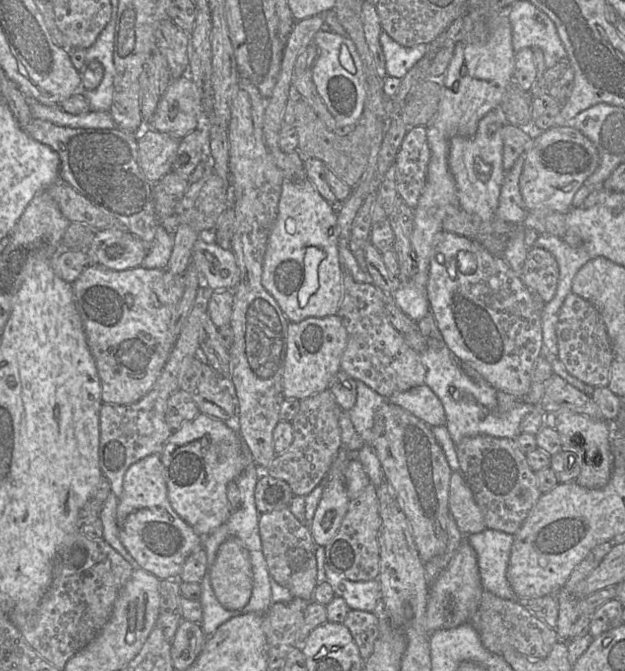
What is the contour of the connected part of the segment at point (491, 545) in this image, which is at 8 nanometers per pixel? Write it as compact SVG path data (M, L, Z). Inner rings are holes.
M486 528L463 536L463 540L467 540L476 553L484 590L505 600L518 601L507 579L514 535Z

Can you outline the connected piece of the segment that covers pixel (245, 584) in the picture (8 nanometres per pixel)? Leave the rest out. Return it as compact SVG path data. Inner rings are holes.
M237 537L221 544L210 569L211 585L219 602L228 610L241 610L253 589L249 551Z

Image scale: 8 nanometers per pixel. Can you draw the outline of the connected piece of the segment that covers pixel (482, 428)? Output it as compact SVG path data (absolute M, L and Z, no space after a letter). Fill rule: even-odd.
M427 338L428 347L420 354L425 368L424 384L427 385L441 401L447 428L455 444L464 437L488 435L498 438L516 439L522 419L539 406L519 401L507 412L500 412L497 407L497 390L486 381L475 381L462 369L460 361L455 358L440 338Z

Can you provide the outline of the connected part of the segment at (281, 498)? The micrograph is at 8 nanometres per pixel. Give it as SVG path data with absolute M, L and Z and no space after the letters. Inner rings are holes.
M263 472L257 481L254 497L256 508L262 514L288 508L294 493L287 482Z

